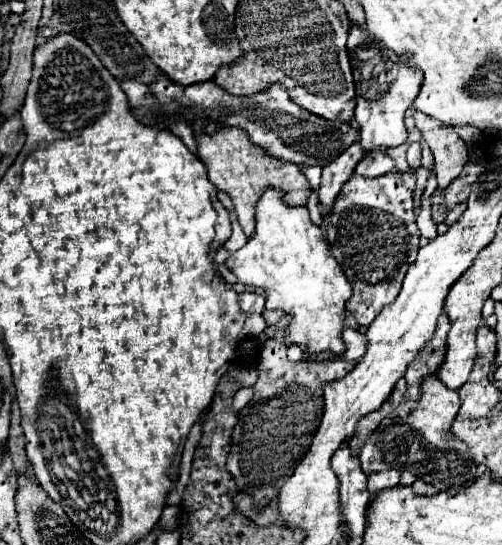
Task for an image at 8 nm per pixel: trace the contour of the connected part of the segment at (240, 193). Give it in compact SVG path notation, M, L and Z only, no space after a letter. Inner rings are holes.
M196 118L196 122L192 122L192 124L194 124L192 132L194 132L194 138L196 138L196 146L198 146L196 154L206 164L210 182L218 190L224 190L232 198L236 212L238 212L240 226L242 226L246 236L252 236L254 204L256 204L256 198L260 198L260 194L264 192L264 188L276 186L276 188L284 190L286 202L292 204L292 206L308 202L310 184L308 184L306 176L300 172L300 168L294 166L292 162L280 162L278 158L270 156L264 148L254 146L252 140L248 138L248 134L240 126L220 124L214 134L206 134L204 132L204 128L206 128L204 118Z

